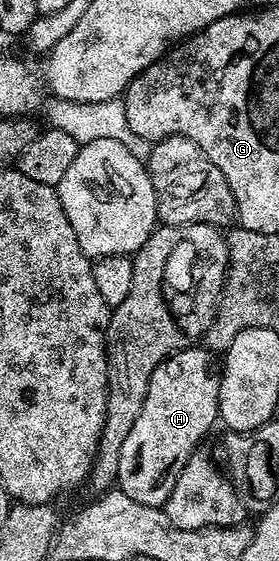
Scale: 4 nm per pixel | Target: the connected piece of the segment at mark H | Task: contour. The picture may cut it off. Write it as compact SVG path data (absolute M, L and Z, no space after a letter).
M200 345L190 346L188 350L176 350L171 357L161 361L155 372L151 372L151 384L143 400L143 409L135 419L131 432L127 432L123 452L119 452L116 485L127 496L131 496L131 500L139 500L139 504L148 506L164 507L167 496L171 496L171 488L175 488L179 472L185 467L194 450L202 445L201 437L212 428L213 422L215 426L218 421L220 383L221 366L218 355Z

